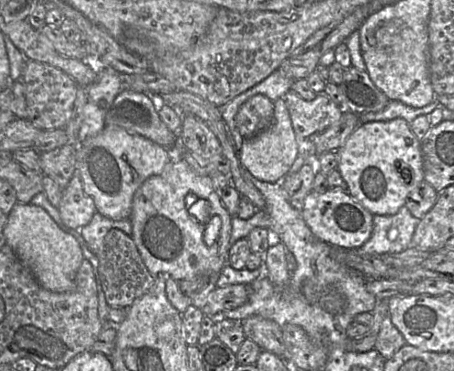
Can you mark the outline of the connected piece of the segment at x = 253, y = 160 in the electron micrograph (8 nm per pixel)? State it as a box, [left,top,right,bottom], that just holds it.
[239,98,302,182]

